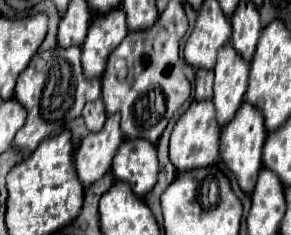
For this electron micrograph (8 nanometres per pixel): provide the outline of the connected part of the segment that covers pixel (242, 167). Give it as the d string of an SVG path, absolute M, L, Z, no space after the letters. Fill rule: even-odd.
M244 102L238 110L238 114L234 116L234 120L230 124L226 124L220 132L220 152L222 152L222 160L228 166L228 170L236 176L240 188L244 194L252 194L258 172L262 170L262 146L266 140L266 128L264 128L264 118L262 112L254 106L250 106L248 102Z

